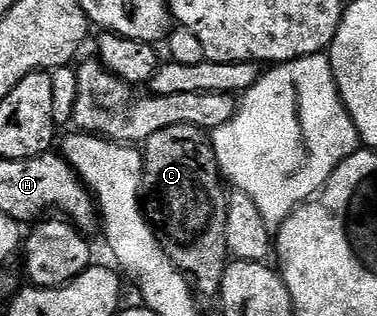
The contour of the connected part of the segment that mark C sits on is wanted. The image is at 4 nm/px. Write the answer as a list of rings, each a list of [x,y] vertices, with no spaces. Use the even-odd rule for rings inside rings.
[[[172,125],[146,139],[142,156],[141,198],[154,235],[176,269],[190,280],[191,287],[199,296],[217,296],[228,266],[228,191],[214,156],[213,142],[203,128]]]

